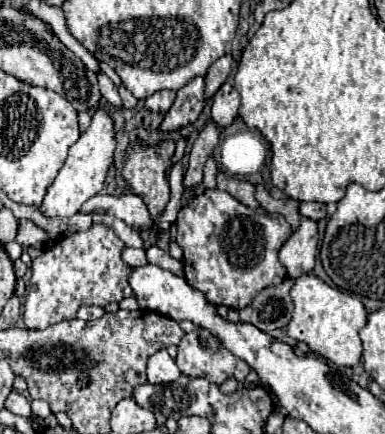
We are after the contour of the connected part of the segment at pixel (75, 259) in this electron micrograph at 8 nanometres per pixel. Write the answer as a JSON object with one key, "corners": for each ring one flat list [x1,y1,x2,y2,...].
{"corners":[[92,225,86,231,78,231,74,235,58,239,50,249,46,249,40,257,36,257,32,261,32,279,28,285,28,293,24,297,24,325,26,328,44,330,58,321,74,319,78,307,82,307,82,305,104,307,106,303,112,303,112,301,118,303,124,297,130,297,132,289,128,285,128,273,132,271,132,267,128,267,120,259,122,249,124,249,124,243,114,233,114,229,110,229,106,225]]}

